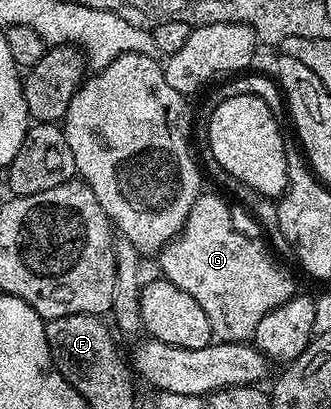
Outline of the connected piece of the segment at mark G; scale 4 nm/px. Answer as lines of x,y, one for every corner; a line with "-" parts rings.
201,194
192,206
186,225
175,239
158,252
160,259
159,274
168,279
178,289
186,289
198,305
206,313
210,321
213,336
221,343
247,343
255,340
258,321
270,313
270,309
278,309
286,301
297,294
296,279
259,243
248,235
243,235
232,220
232,211
216,195

